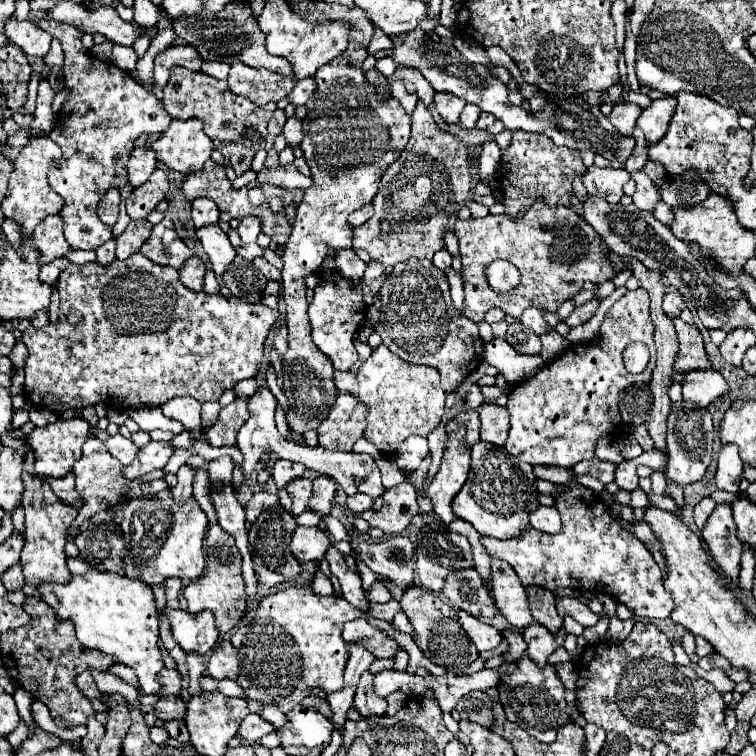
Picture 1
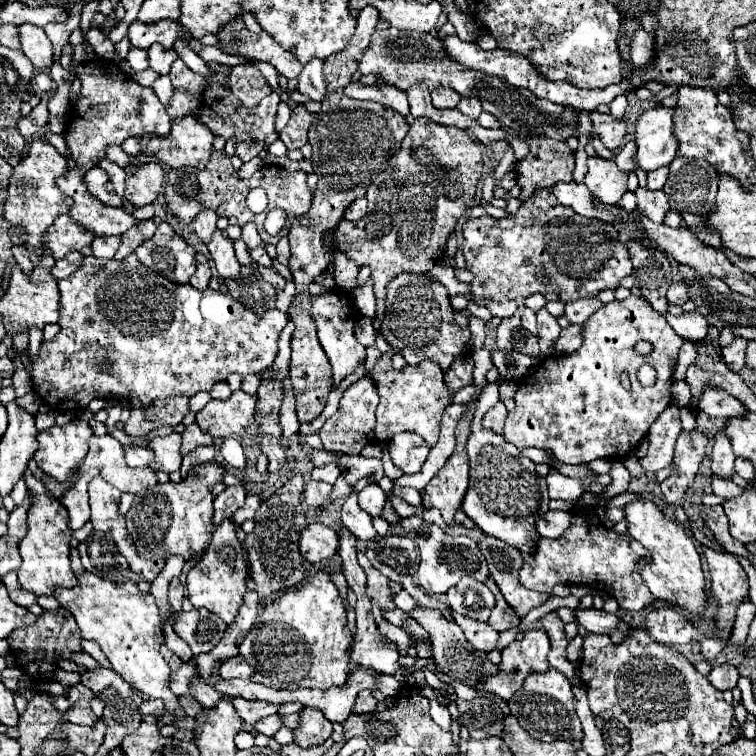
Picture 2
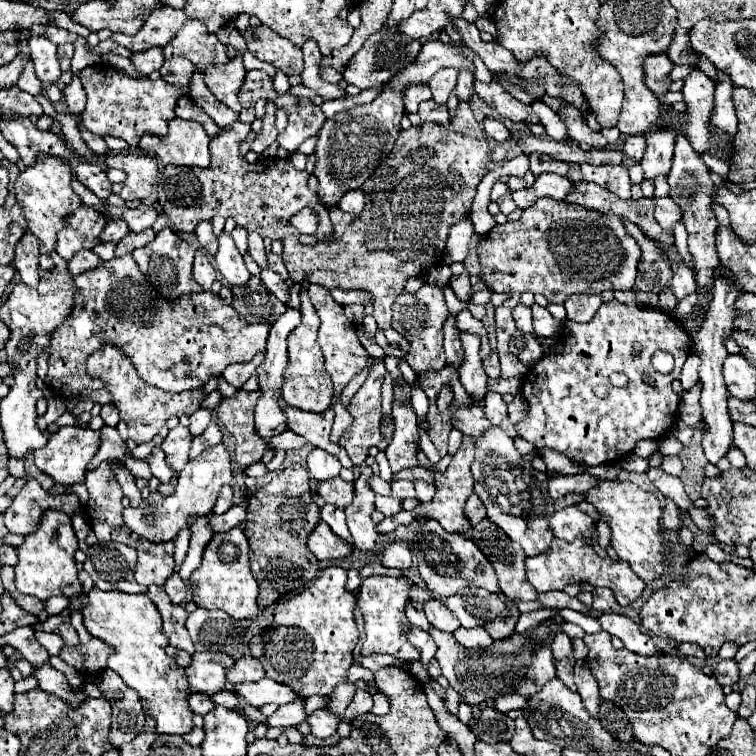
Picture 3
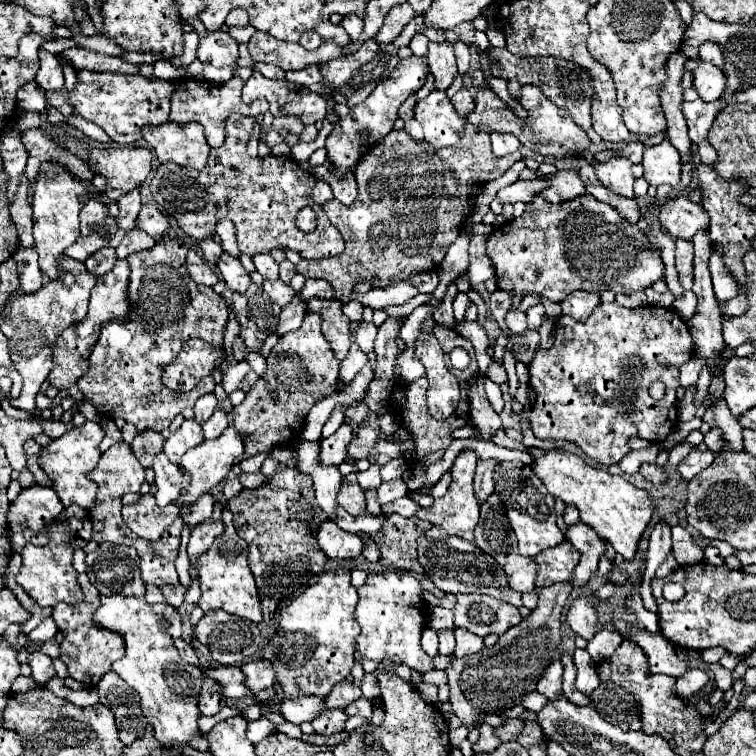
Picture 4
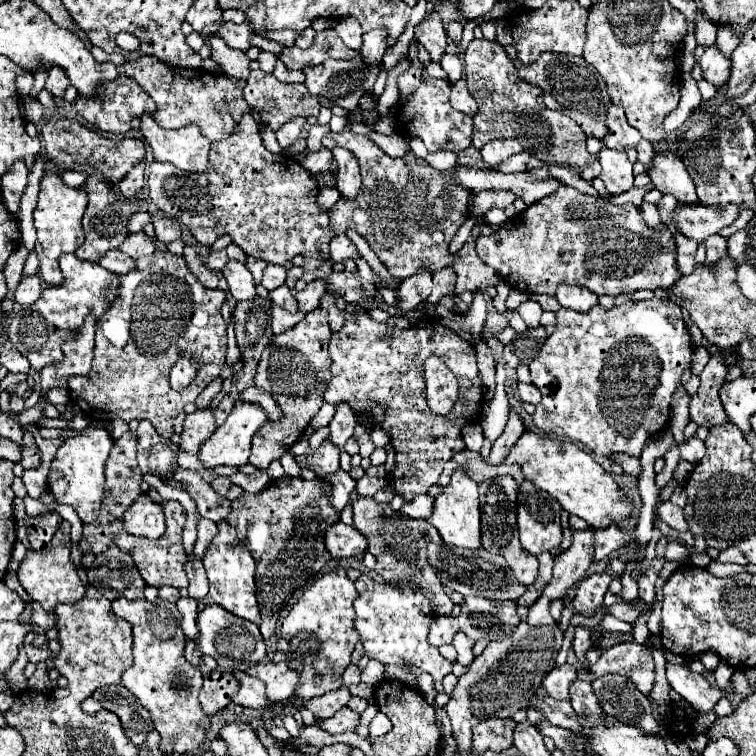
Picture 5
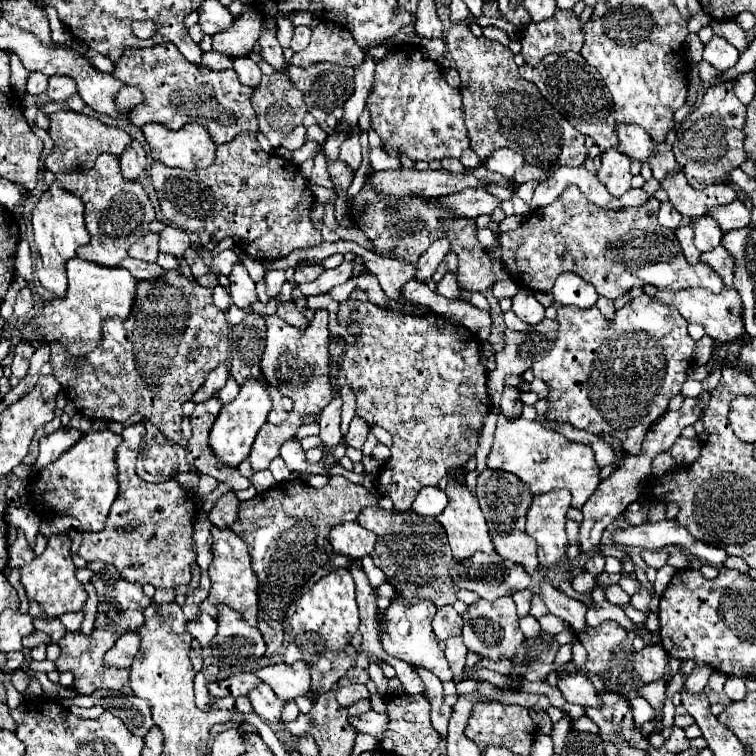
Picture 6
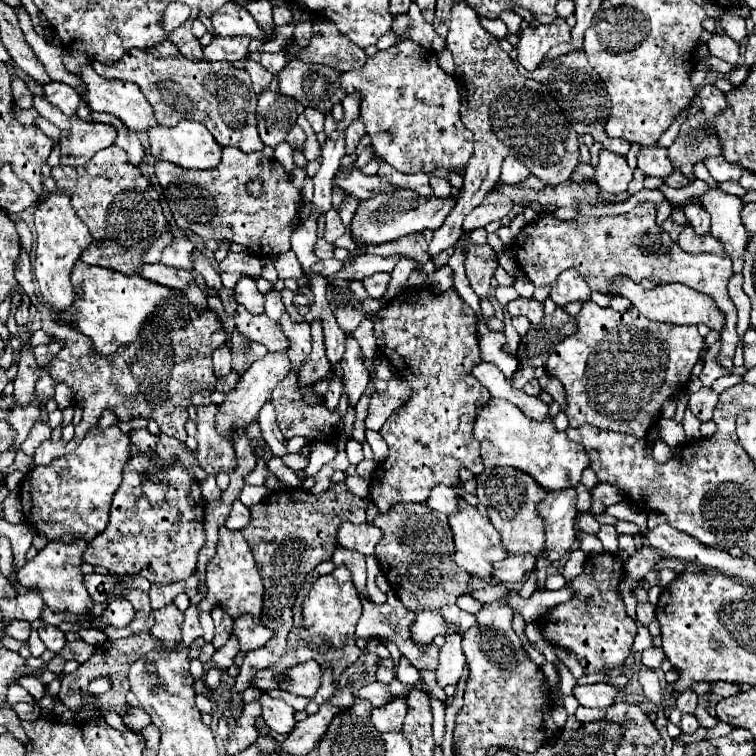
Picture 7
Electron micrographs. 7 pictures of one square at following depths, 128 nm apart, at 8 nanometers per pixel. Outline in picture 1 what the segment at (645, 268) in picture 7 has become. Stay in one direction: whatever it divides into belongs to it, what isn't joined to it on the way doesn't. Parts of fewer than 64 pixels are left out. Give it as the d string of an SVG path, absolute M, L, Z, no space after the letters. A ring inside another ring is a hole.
M542 198L534 200L534 204L516 218L508 218L506 214L488 214L486 218L456 220L454 234L460 244L462 280L466 292L464 314L474 322L482 322L488 308L502 308L516 320L520 320L528 306L554 312L566 298L580 292L584 282L602 284L612 280L622 270L620 258L606 248L604 240L586 220L582 220L568 206L548 206ZM494 260L508 260L520 270L522 278L514 290L498 294L488 288L486 266ZM488 292L496 294L496 298L488 298Z

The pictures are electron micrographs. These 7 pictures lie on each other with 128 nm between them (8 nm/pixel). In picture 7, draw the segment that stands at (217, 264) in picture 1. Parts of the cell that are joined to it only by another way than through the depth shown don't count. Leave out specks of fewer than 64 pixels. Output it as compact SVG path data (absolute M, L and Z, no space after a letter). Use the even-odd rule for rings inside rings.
M242 276L240 282L234 288L234 298L238 304L246 306L250 314L262 314L264 312L264 294L258 292L256 280Z

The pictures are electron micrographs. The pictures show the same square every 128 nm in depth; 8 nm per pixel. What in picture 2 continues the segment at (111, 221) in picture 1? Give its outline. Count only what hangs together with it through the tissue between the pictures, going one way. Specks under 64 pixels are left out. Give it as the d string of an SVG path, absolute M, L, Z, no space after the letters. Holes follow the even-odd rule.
M92 168L86 172L84 176L84 186L88 188L88 192L92 196L96 196L102 204L108 204L108 206L122 206L122 198L114 192L114 186L108 178L108 174L102 170L102 168Z

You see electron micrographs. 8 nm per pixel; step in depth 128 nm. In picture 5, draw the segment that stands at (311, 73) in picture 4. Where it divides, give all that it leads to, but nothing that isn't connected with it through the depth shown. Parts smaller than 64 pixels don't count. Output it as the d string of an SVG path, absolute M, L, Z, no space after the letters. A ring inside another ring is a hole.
M276 56L276 66L274 66L274 76L282 82L304 82L304 72L302 70L288 70L284 68L282 60Z

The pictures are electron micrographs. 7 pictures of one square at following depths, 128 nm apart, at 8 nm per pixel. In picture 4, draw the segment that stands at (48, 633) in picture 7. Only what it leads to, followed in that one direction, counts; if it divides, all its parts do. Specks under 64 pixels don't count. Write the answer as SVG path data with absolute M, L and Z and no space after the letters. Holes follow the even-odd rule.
M22 592L22 596L18 596L18 600L20 600L20 604L32 614L32 618L28 620L28 622L24 622L22 624L22 632L24 634L28 634L30 630L34 630L42 620L46 620L46 618L50 618L50 608L42 608L42 606L38 606L26 592Z

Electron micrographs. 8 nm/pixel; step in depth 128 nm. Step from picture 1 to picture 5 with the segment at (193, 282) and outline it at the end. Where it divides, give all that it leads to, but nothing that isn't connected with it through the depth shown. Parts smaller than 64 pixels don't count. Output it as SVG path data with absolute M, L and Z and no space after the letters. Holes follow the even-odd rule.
M190 246L184 248L184 260L186 260L190 272L202 282L202 286L206 286L206 288L218 288L218 276L208 266L202 264L200 256Z

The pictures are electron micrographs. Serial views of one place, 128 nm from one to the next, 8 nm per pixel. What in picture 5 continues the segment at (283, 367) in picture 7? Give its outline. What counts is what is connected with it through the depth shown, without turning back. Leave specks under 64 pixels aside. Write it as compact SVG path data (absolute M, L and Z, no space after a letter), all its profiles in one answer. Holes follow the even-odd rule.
M236 400L230 416L226 418L226 422L222 426L216 428L216 432L204 442L200 444L200 460L204 464L204 468L214 468L214 466L220 466L220 464L226 464L226 466L242 466L248 462L248 456L250 456L250 444L252 444L252 438L256 434L256 430L260 426L264 426L264 422L268 420L268 414L266 410L256 404L256 402L244 402L244 400Z

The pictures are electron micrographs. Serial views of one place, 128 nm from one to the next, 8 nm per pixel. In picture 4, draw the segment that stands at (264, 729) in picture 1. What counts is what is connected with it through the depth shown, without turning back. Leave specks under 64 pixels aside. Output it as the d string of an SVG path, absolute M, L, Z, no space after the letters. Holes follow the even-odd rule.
M304 696L296 700L284 700L280 714L292 722L292 724L302 724L302 722L312 722L326 710L324 698L320 696Z

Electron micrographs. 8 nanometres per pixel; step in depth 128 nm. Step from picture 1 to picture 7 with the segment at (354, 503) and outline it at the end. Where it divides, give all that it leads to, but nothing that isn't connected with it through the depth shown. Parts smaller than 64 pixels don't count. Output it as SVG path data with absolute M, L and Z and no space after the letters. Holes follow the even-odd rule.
M438 484L430 492L428 506L442 512L442 514L446 514L446 516L452 516L452 514L458 512L458 500L460 500L460 494L458 494L458 490L454 486Z

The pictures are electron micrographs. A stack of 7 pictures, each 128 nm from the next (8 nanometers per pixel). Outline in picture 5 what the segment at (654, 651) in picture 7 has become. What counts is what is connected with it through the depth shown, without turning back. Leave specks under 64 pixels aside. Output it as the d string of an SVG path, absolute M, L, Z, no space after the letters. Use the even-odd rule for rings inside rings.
M624 642L616 644L610 650L606 650L596 664L590 666L594 678L600 678L604 674L626 674L632 678L634 686L646 694L652 688L654 682L654 660L646 646L636 642Z

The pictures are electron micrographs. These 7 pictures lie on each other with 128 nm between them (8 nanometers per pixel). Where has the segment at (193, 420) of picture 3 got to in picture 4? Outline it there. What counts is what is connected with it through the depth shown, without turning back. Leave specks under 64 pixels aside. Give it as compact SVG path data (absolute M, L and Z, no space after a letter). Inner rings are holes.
M210 392L210 394L204 394L202 398L198 398L196 400L196 404L194 404L194 412L196 412L196 420L202 424L202 422L206 422L210 416L212 416L212 412L214 412L214 408L218 406L218 398L214 396L214 392Z

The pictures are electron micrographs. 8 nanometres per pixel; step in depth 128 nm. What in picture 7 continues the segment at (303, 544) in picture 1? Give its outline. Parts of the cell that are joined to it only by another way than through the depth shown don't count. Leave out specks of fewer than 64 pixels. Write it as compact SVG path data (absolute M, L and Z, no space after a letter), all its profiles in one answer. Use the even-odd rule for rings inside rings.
M346 522L342 524L340 532L338 532L338 544L350 550L356 550L360 554L372 554L376 544L380 542L382 532L380 528L372 526L372 524L352 524Z

